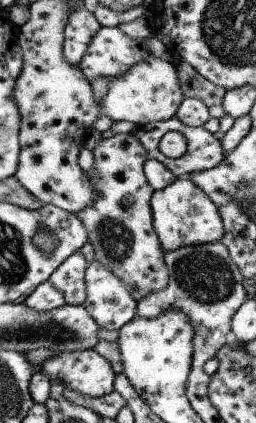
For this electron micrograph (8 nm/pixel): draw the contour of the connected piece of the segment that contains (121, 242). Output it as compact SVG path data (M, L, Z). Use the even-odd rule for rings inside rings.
M133 132L115 133L102 139L92 153L95 164L88 175L96 197L76 215L87 229L94 260L118 276L139 302L151 293L162 291L170 280L164 250L152 223L150 200L154 190L143 168L150 156Z

